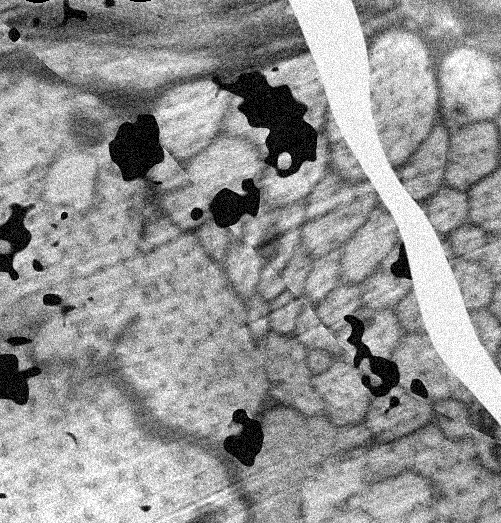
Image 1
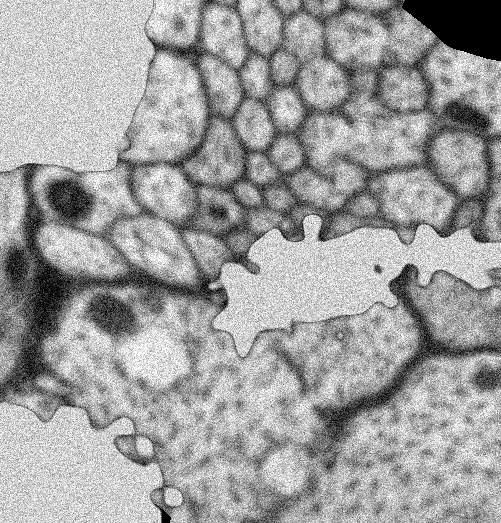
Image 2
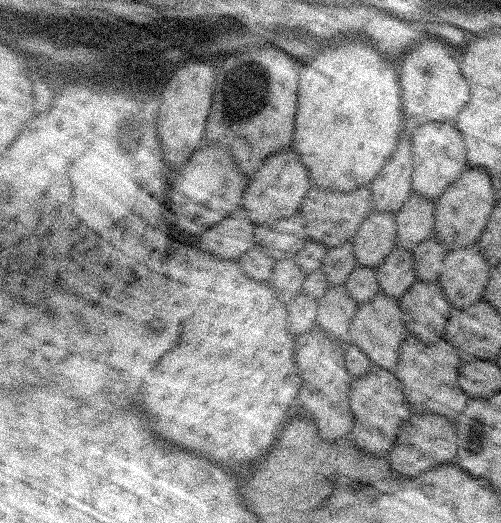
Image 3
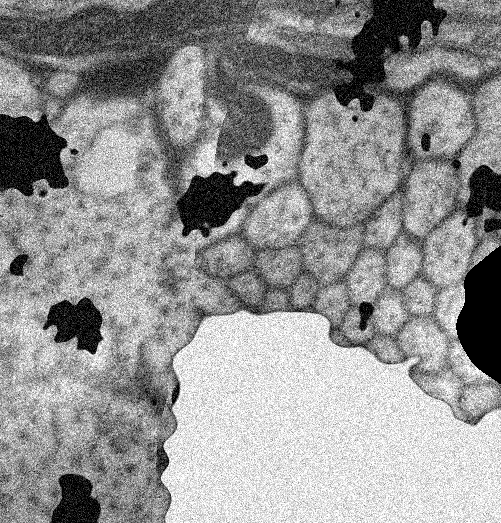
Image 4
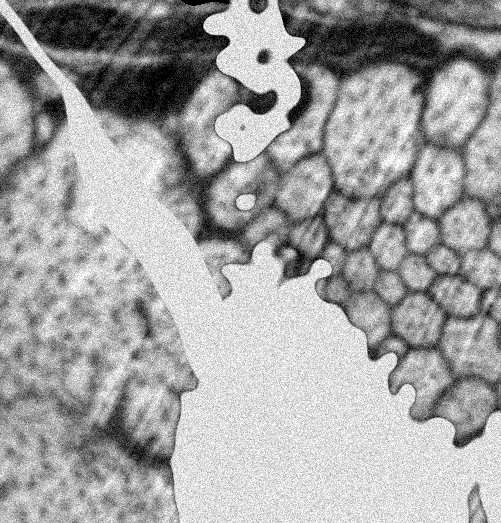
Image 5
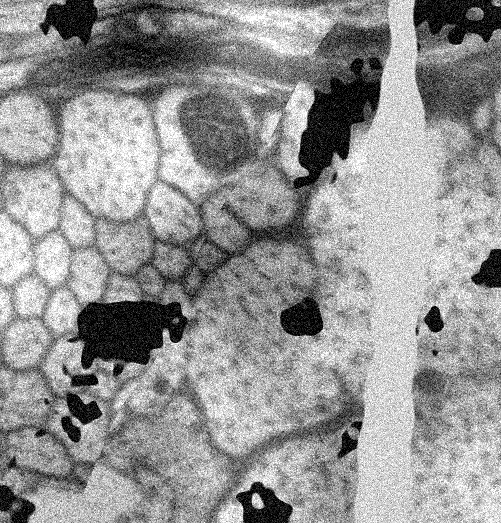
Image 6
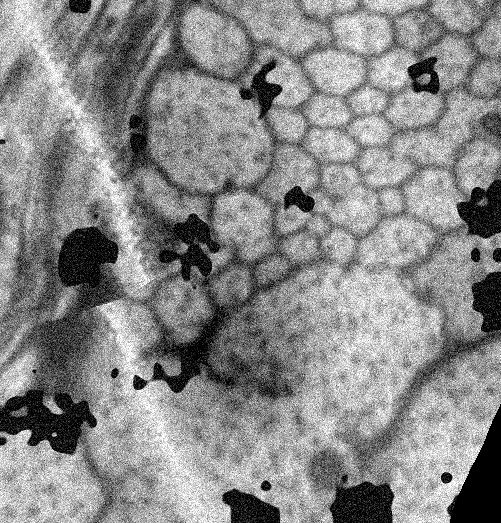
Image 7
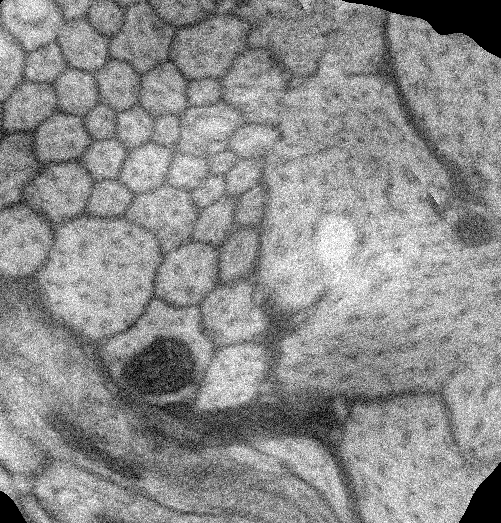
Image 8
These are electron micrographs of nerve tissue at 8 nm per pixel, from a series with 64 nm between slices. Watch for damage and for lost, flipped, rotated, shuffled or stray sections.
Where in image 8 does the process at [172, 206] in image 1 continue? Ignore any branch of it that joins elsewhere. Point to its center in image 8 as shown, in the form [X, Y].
[239, 257]

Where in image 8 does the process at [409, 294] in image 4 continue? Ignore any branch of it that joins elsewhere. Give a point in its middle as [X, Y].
[101, 123]

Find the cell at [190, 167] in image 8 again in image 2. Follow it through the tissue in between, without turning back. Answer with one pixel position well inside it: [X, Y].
[258, 168]

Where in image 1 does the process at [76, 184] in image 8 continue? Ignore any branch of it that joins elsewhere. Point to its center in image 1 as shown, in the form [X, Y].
[473, 150]

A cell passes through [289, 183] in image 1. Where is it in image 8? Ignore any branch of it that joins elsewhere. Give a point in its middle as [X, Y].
[190, 274]

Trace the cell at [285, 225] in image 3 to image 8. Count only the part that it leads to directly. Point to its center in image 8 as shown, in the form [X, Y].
[214, 221]

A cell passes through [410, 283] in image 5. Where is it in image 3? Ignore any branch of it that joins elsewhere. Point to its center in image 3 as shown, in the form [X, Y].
[395, 275]

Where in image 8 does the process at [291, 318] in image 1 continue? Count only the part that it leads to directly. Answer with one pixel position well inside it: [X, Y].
[207, 129]

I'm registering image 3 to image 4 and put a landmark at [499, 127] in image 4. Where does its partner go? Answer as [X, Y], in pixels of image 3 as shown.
[495, 98]

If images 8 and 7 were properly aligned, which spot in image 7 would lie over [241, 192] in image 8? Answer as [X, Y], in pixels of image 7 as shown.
[290, 255]

